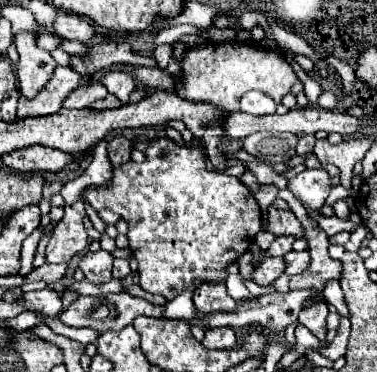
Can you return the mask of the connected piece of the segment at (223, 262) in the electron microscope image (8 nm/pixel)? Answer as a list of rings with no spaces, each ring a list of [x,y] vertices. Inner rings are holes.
[[[159,138],[145,150],[141,164],[113,166],[113,178],[85,198],[95,210],[109,208],[129,222],[129,248],[139,262],[141,288],[173,300],[195,278],[225,282],[226,267],[237,260],[261,230],[261,208],[253,192],[235,176],[207,170],[203,154]]]

